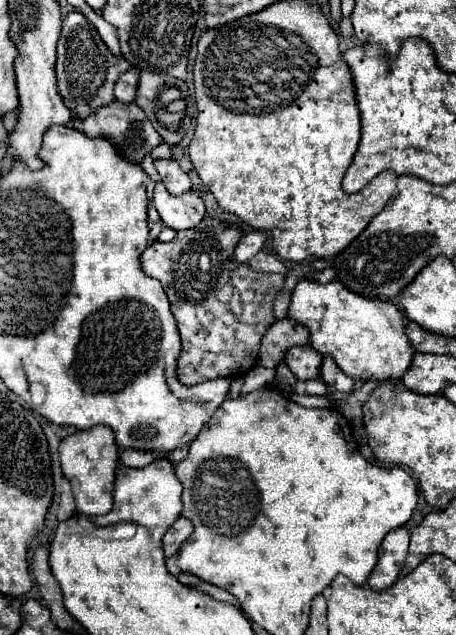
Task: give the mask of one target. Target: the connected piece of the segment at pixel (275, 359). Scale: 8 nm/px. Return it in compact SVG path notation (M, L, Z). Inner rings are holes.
M280 319L264 333L258 363L262 367L274 369L284 361L288 349L304 347L304 345L308 345L308 329L298 323L294 325L294 321Z

